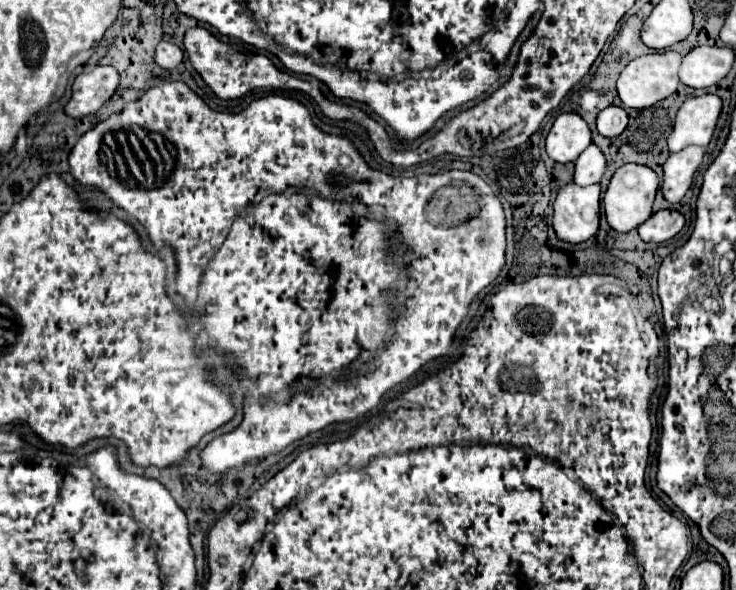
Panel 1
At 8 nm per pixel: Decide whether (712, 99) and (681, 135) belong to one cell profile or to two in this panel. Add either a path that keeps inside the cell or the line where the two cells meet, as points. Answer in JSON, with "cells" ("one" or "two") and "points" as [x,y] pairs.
{"cells":"one","points":[[702,121]]}

